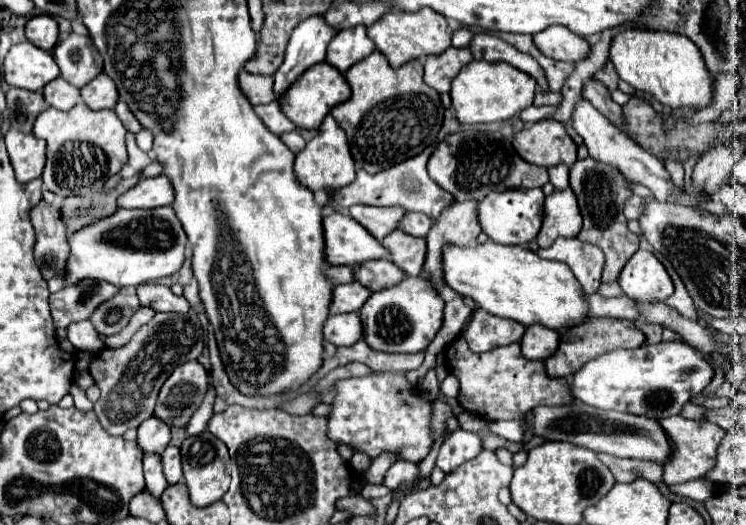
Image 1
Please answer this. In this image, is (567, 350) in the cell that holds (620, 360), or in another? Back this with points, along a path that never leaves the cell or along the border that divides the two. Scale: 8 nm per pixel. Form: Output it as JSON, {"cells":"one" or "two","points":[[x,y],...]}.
{"cells":"two","points":[[577,372],[588,361],[592,361],[592,359],[596,359],[596,357],[605,355],[610,351],[636,349]]}

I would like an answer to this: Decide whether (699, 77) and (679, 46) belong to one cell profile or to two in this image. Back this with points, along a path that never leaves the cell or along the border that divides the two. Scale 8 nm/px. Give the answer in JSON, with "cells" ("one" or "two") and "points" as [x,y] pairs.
{"cells":"one","points":[[688,62]]}

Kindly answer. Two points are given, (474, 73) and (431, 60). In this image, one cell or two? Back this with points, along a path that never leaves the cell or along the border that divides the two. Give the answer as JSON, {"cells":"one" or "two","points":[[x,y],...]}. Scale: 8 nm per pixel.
{"cells":"two","points":[[449,92],[454,77],[456,77],[456,75],[459,75],[460,71],[464,67],[466,67],[466,65],[469,65],[474,60]]}

